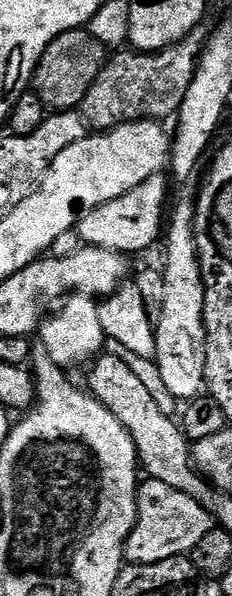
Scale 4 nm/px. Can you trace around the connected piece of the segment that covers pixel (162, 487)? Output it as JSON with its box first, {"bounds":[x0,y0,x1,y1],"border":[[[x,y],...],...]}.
{"bounds":[125,480,212,566],"border":[[[153,480],[143,483],[136,490],[136,517],[133,528],[126,535],[125,561],[143,566],[197,551],[201,540],[212,528],[212,515],[199,502],[192,500],[192,496],[176,492],[176,488],[168,488],[168,484]]]}

